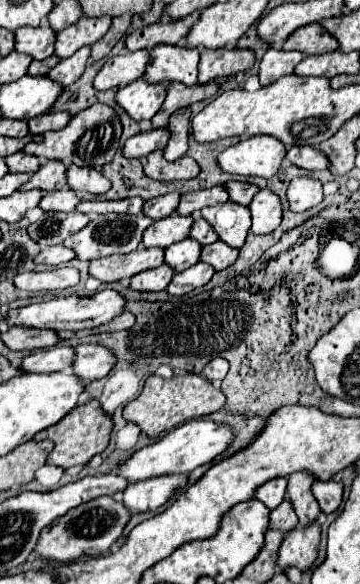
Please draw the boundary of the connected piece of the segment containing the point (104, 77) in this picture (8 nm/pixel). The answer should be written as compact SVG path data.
M136 50L136 52L126 52L120 56L114 56L108 60L102 70L94 78L94 88L96 90L108 90L108 88L124 88L132 80L138 80L150 60L150 50Z

